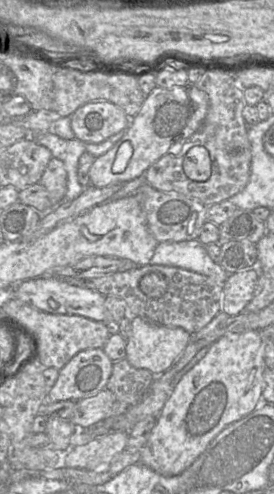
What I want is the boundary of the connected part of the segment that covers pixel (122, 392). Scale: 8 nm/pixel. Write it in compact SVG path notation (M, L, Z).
M126 358L113 362L112 373L106 385L106 389L111 391L116 399L112 407L112 415L84 429L95 435L117 431L127 433L138 422L147 417L157 419L165 402L182 376L183 369L174 376L171 383L161 383L159 379L154 380L150 371L133 367Z

